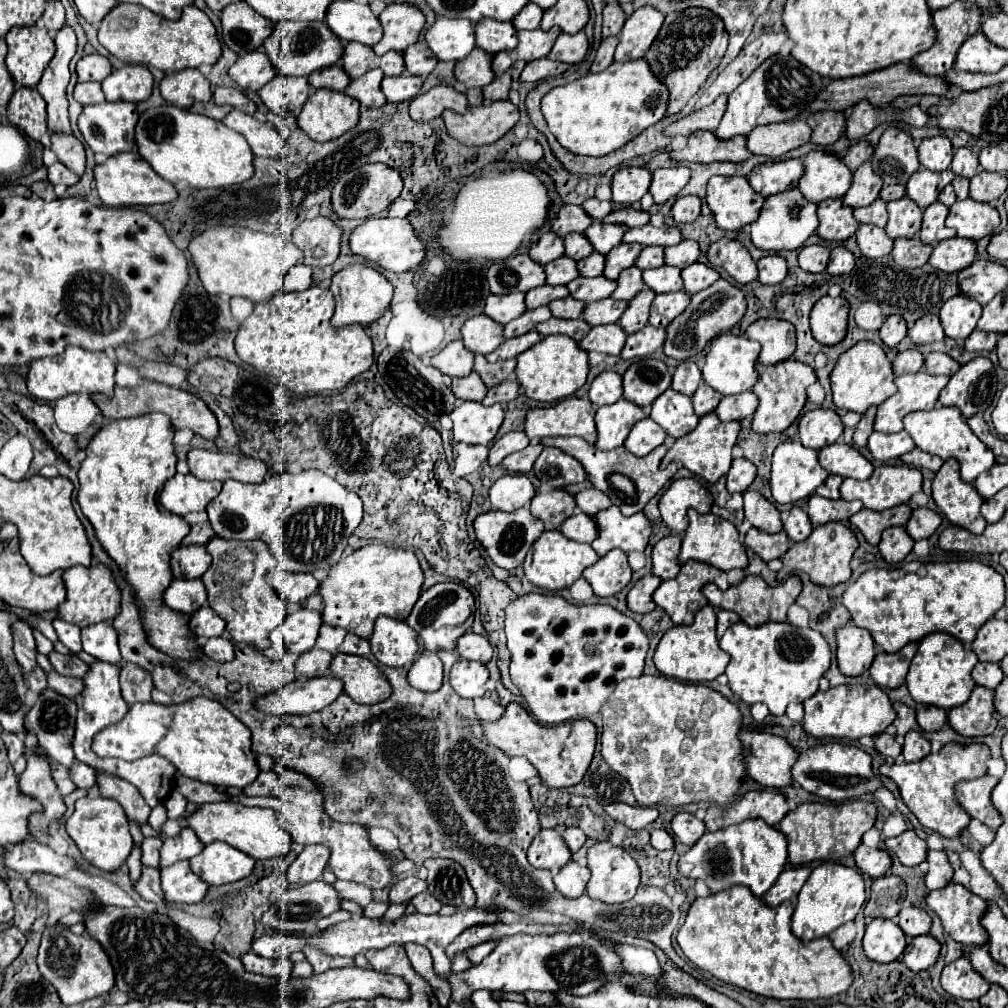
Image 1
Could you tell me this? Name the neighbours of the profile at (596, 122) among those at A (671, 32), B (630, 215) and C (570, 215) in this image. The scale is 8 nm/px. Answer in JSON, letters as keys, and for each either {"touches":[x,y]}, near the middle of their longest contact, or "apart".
{"A":{"touches":[661,83]},"B":"apart","C":"apart"}

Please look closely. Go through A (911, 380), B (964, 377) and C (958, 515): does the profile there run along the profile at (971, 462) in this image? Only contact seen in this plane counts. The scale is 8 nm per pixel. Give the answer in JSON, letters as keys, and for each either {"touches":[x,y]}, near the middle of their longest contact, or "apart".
{"A":{"touches":[914,411]},"B":{"touches":[955,407]},"C":{"touches":[958,469]}}

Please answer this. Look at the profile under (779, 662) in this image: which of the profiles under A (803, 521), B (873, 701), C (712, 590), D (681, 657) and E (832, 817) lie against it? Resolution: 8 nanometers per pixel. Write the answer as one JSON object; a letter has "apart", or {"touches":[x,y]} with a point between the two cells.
{"A":"apart","B":{"touches":[811,696]},"C":{"touches":[762,623]},"D":{"touches":[725,653]},"E":"apart"}

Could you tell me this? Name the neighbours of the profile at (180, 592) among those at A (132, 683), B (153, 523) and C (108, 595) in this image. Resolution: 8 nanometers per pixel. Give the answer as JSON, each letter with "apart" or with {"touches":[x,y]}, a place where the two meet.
{"A":"apart","B":{"touches":[167,604]},"C":"apart"}

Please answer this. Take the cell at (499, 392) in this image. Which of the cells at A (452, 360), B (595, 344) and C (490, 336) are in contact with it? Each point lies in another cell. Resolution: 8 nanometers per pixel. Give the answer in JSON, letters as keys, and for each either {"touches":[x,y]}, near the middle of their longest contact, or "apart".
{"A":"apart","B":"apart","C":"apart"}

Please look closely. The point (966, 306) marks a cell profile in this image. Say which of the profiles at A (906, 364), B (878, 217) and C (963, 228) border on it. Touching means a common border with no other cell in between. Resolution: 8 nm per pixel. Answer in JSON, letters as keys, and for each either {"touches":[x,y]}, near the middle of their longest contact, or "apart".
{"A":"apart","B":"apart","C":"apart"}

